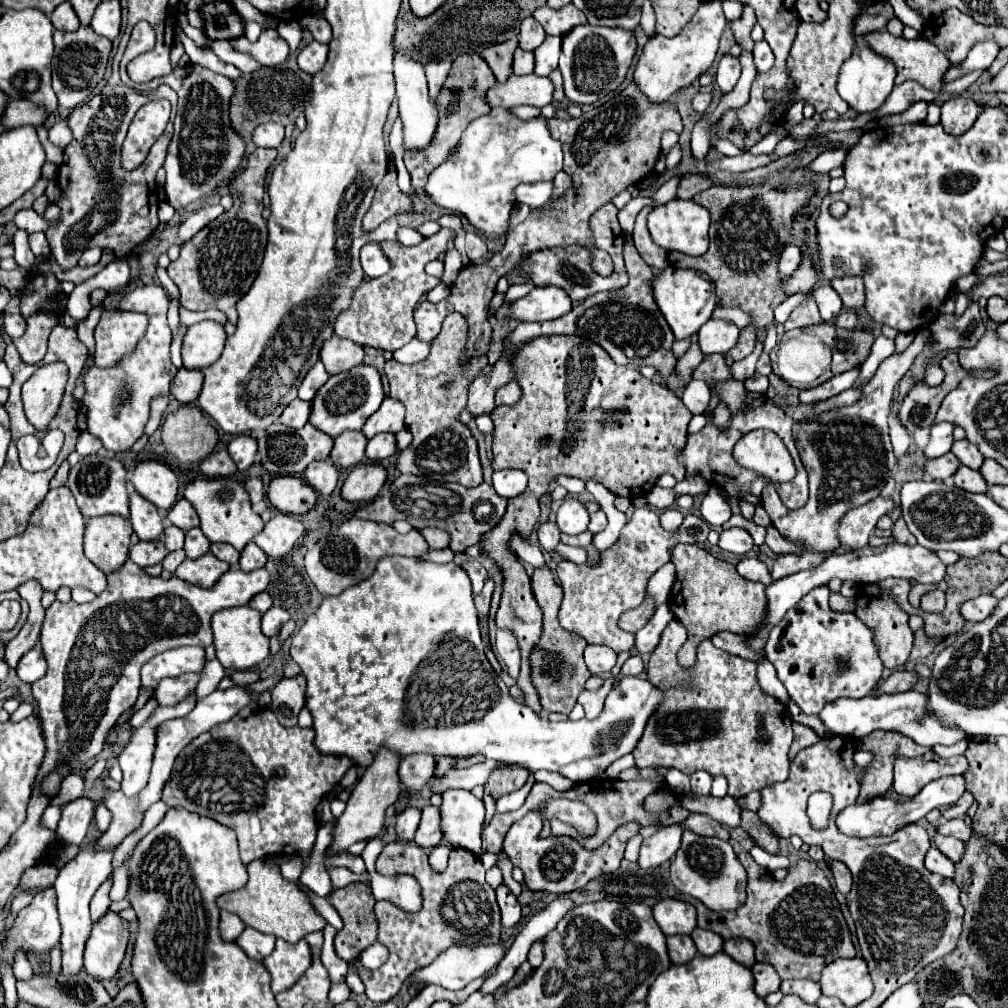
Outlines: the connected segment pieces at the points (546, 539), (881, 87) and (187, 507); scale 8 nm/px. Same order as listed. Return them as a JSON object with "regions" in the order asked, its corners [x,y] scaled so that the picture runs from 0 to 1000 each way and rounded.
{"regions":[[[[541,518],[541,520],[535,520],[535,540],[537,544],[549,548],[549,544],[555,540],[555,532],[557,532],[557,526],[551,518]]],[[[848,46],[844,58],[838,60],[832,69],[830,91],[850,113],[866,111],[884,93],[886,79],[888,79],[888,63],[882,58],[866,52],[862,46]]],[[[180,494],[170,506],[168,506],[168,512],[166,512],[176,524],[180,524],[182,528],[188,528],[189,524],[197,522],[197,512],[193,508],[193,504],[184,496]]]]}

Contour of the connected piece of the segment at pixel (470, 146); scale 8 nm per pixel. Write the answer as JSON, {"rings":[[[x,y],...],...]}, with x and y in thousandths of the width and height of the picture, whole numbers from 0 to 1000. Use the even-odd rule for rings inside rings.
{"rings":[[[489,107],[483,115],[469,119],[459,129],[451,151],[426,173],[426,179],[420,188],[436,206],[441,206],[449,212],[463,216],[463,220],[471,226],[471,230],[475,230],[481,238],[493,238],[493,236],[501,234],[503,224],[505,224],[507,206],[511,206],[511,202],[513,202],[511,187],[519,181],[549,179],[551,173],[559,167],[557,159],[559,159],[557,143],[555,143],[555,139],[547,137],[541,115],[517,119],[501,107]]]}

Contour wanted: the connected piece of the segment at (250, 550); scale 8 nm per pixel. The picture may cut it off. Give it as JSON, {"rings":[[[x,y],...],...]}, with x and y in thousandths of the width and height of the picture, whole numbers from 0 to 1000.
{"rings":[[[247,538],[239,548],[237,562],[239,562],[239,565],[247,567],[247,565],[253,565],[253,563],[261,563],[263,558],[265,558],[265,552],[261,550],[261,546],[257,546],[257,542],[253,538]]]}

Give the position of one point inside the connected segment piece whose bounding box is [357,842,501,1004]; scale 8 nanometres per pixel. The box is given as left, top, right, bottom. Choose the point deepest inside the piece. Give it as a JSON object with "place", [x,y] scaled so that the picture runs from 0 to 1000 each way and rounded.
{"place":[454,899]}

